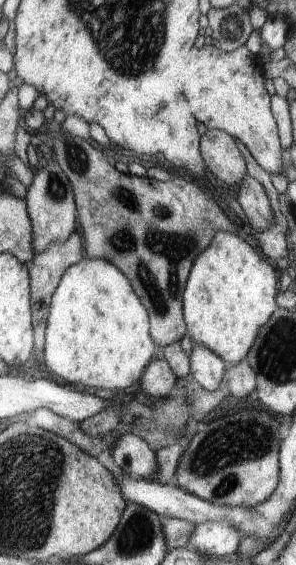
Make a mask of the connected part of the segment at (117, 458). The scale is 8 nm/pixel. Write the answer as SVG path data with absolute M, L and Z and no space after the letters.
M121 432L112 441L111 457L123 473L151 479L157 472L154 449L134 432Z

